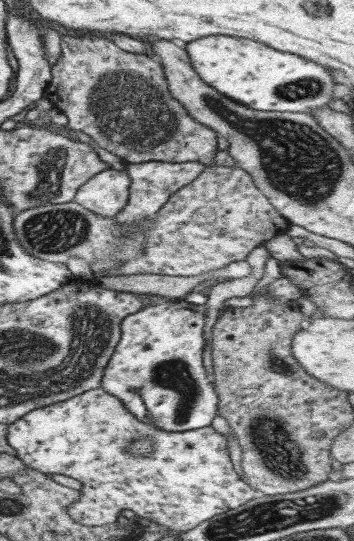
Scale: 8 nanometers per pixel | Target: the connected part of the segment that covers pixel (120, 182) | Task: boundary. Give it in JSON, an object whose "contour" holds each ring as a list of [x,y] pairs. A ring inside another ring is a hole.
{"contour":[[[107,168],[84,182],[72,200],[92,213],[115,217],[128,201],[129,185],[125,170]]]}

